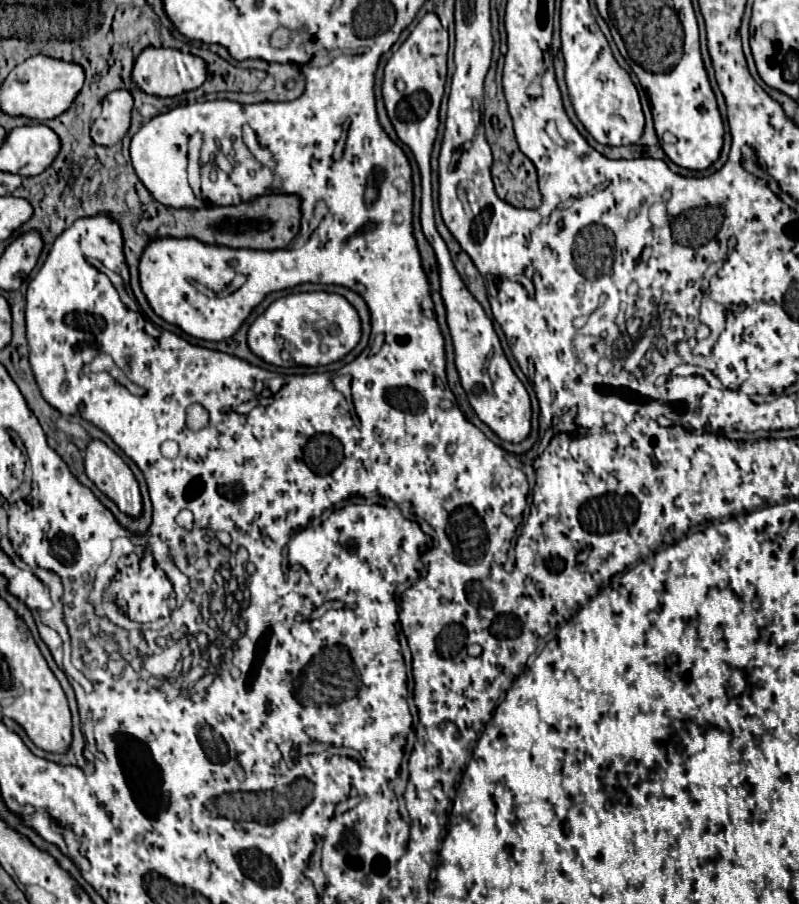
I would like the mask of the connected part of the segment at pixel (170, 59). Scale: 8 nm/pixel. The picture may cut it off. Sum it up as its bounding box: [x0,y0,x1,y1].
[133,47,207,97]

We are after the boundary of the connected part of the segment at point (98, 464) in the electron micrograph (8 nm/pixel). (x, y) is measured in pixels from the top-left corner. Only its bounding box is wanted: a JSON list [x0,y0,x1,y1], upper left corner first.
[85,439,143,519]

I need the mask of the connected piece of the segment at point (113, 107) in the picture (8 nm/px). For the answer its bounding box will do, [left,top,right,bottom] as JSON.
[91,89,133,145]

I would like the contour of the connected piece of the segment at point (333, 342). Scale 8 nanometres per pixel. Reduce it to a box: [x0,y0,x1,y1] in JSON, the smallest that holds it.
[247,291,361,367]

